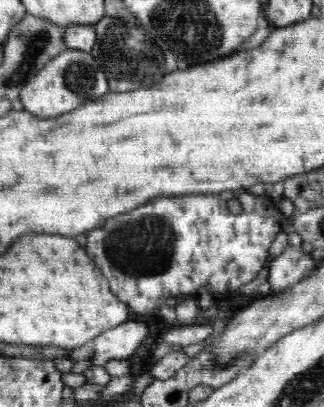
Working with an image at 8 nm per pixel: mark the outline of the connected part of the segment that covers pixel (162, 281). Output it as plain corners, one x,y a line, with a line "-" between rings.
239,189
234,192
223,191
220,193
210,193
203,195
180,195
180,196
169,196
169,197
158,197
151,199
144,206
136,208
136,210
130,210
128,214
120,214
116,218
110,218
106,220
104,228
96,228
92,232
88,232
86,236
86,252
90,254
90,258
96,262
96,266
104,272
104,276
108,278
110,282
110,288
112,292
129,307
132,312
138,312
138,314
148,314
156,308
160,308
165,304
166,299
177,297
178,294
192,294
196,288
200,286
208,286
214,290
215,294
219,296
229,296
235,293
240,286
252,282
258,276
258,272
262,270
264,263
268,260
268,252
270,252
270,246
281,228
285,226
286,216
277,207
276,203
266,194
261,196
254,196
248,193
246,189

